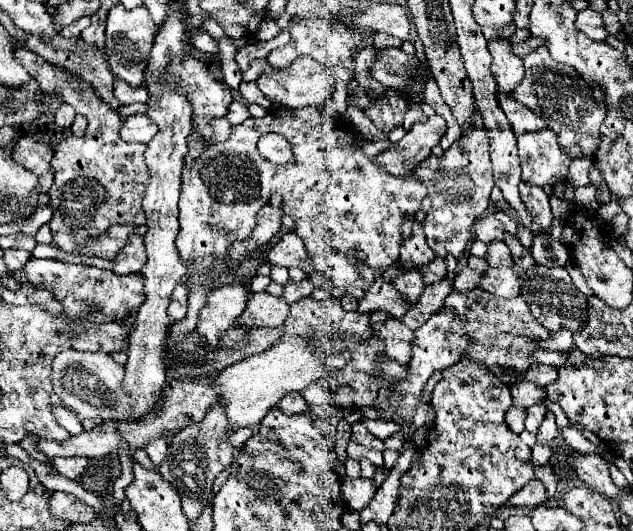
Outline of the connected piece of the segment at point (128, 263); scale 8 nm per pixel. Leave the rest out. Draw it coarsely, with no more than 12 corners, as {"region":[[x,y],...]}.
{"region":[[143,236],[129,246],[113,262],[115,274],[139,272],[147,262]]}

